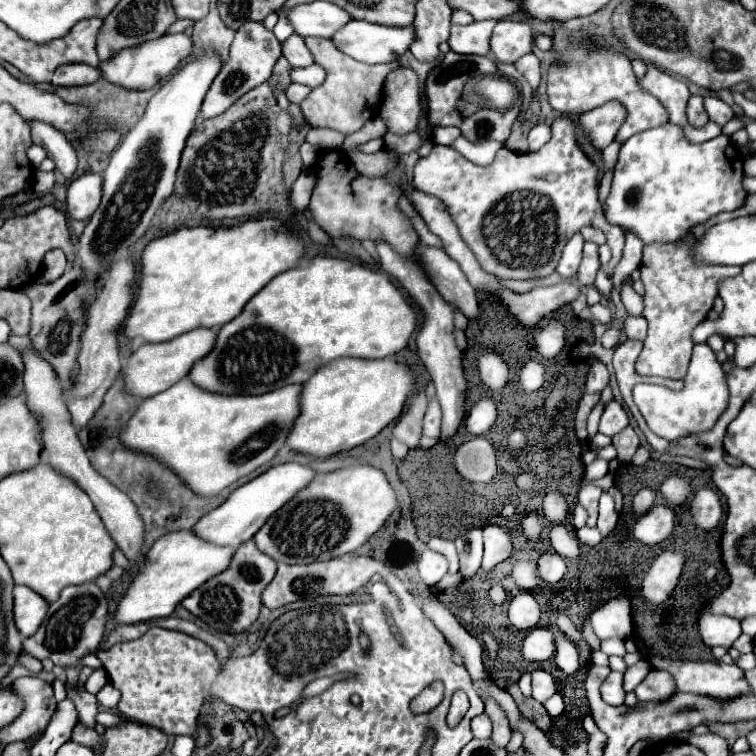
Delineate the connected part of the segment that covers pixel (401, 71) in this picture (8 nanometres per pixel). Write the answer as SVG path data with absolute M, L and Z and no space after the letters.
M396 68L388 74L378 116L392 134L404 136L418 130L418 124L424 118L422 90L418 76L410 68Z

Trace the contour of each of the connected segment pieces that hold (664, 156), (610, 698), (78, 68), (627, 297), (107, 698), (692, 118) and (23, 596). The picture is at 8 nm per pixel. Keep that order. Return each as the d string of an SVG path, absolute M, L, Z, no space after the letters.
M664 124L628 138L618 154L606 218L622 230L638 234L644 244L678 242L696 224L744 204L742 154L728 136L690 144L680 126Z
M610 672L608 678L602 682L600 686L600 694L602 700L612 704L612 706L620 706L624 704L624 690L622 690L622 674L620 672Z
M64 64L56 68L56 78L52 78L54 86L84 86L92 84L102 76L100 68L92 68L90 64Z
M630 282L622 284L620 294L622 294L622 304L626 306L628 314L632 314L632 316L642 316L642 310L644 310L642 296L640 296L640 294L636 294L636 290L632 288L632 284L630 284Z
M110 682L96 694L96 698L98 698L98 704L100 706L104 706L104 708L116 708L116 704L118 704L118 700L120 700L120 690L118 688L114 688Z
M690 96L688 100L688 108L686 108L686 116L688 116L688 122L696 128L704 126L708 122L708 114L702 106L702 96Z
M26 586L14 588L14 620L24 638L32 636L48 612L48 602Z

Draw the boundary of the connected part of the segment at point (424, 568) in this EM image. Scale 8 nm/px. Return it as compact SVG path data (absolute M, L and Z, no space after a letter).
M426 550L418 560L418 570L420 570L420 578L424 580L424 584L434 586L448 572L448 560L444 560L444 556L440 556L438 552Z

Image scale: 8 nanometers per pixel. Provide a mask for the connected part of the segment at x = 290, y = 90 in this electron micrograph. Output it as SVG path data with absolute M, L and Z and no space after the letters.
M290 84L290 86L286 88L286 98L288 98L290 102L294 102L294 104L300 104L300 102L308 96L308 92L310 92L310 88L304 86L304 84Z

